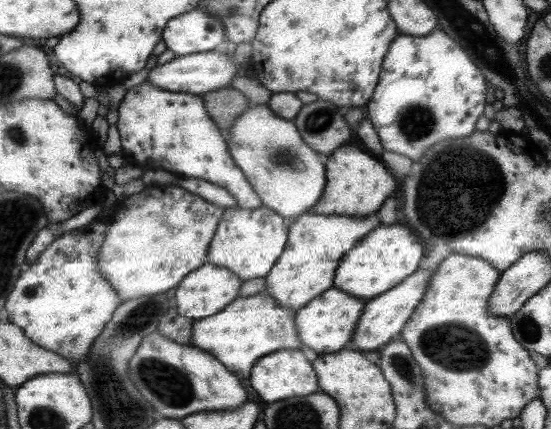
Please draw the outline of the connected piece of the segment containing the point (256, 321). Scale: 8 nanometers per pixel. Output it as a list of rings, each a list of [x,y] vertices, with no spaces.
[[[265,292],[247,298],[239,296],[223,312],[194,321],[194,340],[191,345],[214,355],[230,370],[235,370],[239,378],[249,378],[249,372],[262,357],[287,348],[302,347],[297,318],[297,311],[279,307],[277,299]]]

